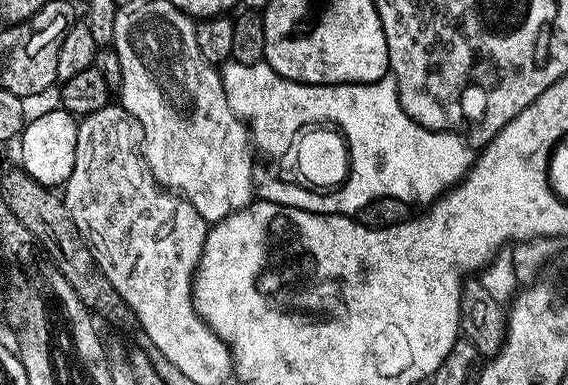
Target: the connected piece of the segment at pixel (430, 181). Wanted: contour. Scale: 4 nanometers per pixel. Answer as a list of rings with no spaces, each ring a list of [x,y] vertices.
[[[233,58],[225,61],[220,71],[228,106],[232,106],[234,113],[248,125],[253,147],[259,153],[278,156],[282,152],[283,155],[284,150],[292,146],[294,128],[302,128],[302,124],[318,124],[318,120],[339,124],[341,128],[346,128],[346,136],[350,136],[350,148],[354,148],[354,176],[350,176],[350,184],[346,184],[342,192],[334,192],[334,196],[314,196],[314,192],[302,192],[302,188],[289,188],[282,178],[268,181],[263,188],[261,185],[261,199],[280,204],[283,208],[299,208],[301,212],[319,212],[325,216],[354,216],[364,206],[380,198],[400,198],[411,206],[429,206],[443,192],[449,192],[470,169],[471,149],[457,132],[434,132],[404,114],[393,75],[382,76],[371,84],[301,84],[285,80],[268,63],[245,64]]]

